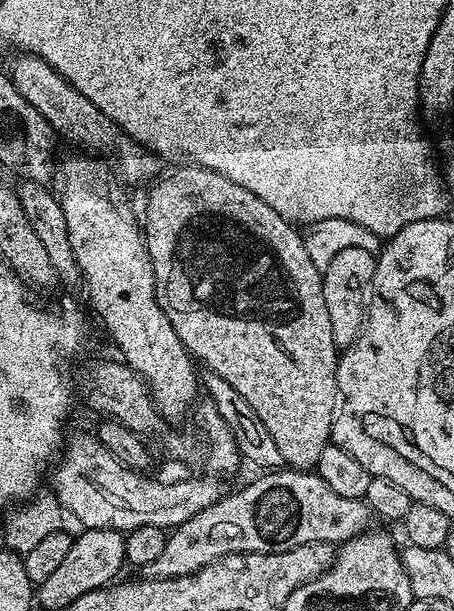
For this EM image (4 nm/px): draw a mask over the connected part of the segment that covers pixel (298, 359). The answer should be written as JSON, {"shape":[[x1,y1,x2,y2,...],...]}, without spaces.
{"shape":[[180,165,169,174,160,175,149,187,149,194,143,213,144,240,153,262,155,293,158,305,165,311,165,316,173,325,178,338,181,339,192,357,208,371,224,378,252,407,257,418,273,437,273,442,280,451,283,462,294,471,312,471,319,465,321,451,330,443,332,418,338,405,336,390,336,366,339,349,333,342,332,323,329,308,325,303,323,275,304,246,304,237,300,231,287,221,268,203,261,201,255,194,245,190,243,186,231,182,224,175,209,171,195,165]]}

